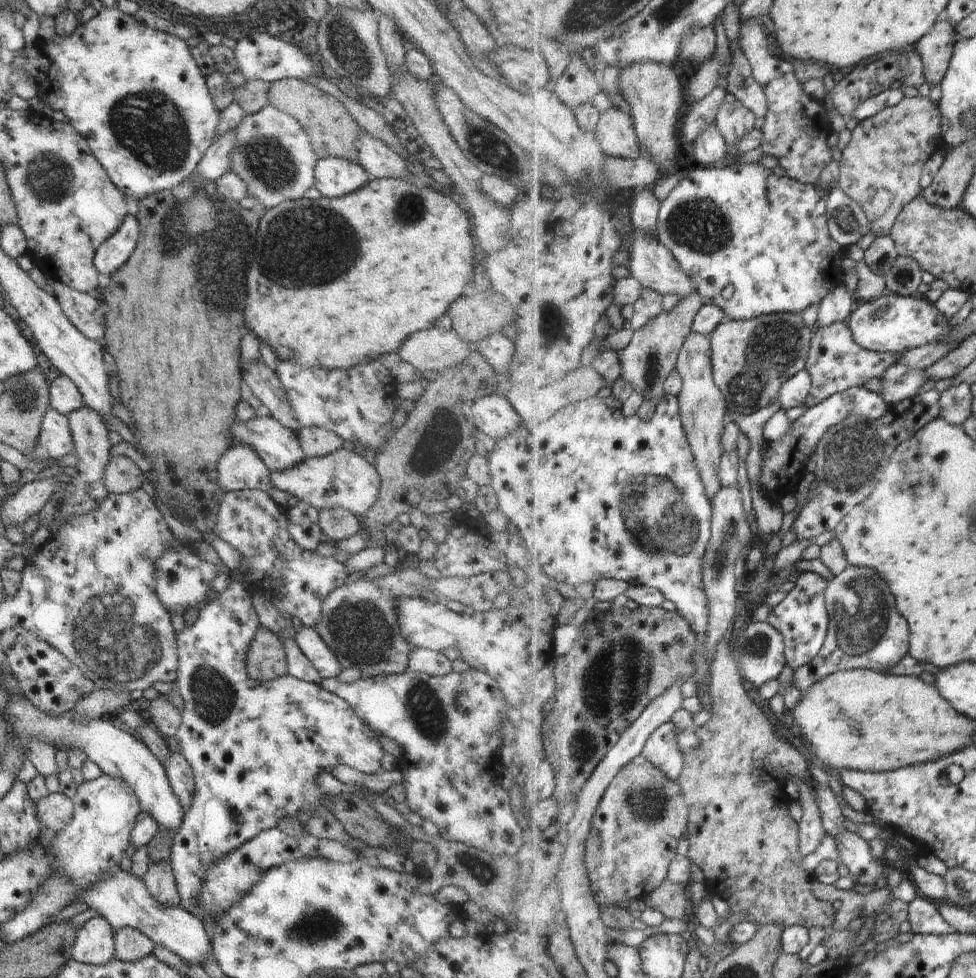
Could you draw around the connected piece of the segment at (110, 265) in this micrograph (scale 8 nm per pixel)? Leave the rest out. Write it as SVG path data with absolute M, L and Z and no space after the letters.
M126 214L120 228L98 248L92 260L98 274L112 274L126 264L136 248L139 237L139 222L132 214Z

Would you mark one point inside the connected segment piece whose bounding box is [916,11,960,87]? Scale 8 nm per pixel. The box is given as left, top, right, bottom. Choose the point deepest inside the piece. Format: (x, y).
(937, 49)

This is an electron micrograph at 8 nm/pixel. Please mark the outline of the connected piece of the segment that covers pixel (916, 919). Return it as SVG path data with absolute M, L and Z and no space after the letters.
M918 896L911 906L909 922L914 934L954 934L959 930L944 918L932 899Z

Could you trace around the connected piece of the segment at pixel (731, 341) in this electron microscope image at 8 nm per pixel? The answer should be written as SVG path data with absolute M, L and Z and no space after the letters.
M802 313L763 314L752 320L726 318L712 335L712 362L715 363L716 384L724 391L730 412L751 415L776 402L789 380L807 368L814 340L814 330L806 324Z

